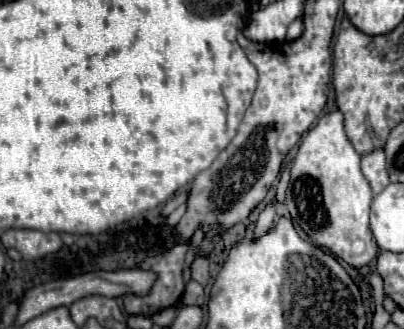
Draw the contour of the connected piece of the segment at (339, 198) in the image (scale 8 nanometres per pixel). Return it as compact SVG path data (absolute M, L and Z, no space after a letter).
M329 111L301 139L285 199L291 219L299 223L315 245L327 247L335 257L357 269L377 255L377 243L369 229L373 193L361 173L359 161L361 157L345 137L341 111Z

